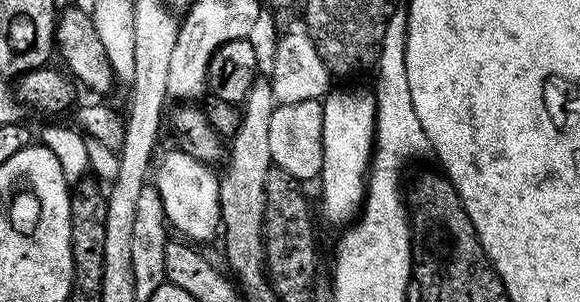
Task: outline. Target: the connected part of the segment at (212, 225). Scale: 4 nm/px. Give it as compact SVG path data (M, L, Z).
M186 150L171 151L159 167L157 188L164 205L166 222L180 231L182 238L196 244L207 243L221 231L219 214L219 175L202 159L195 158Z

